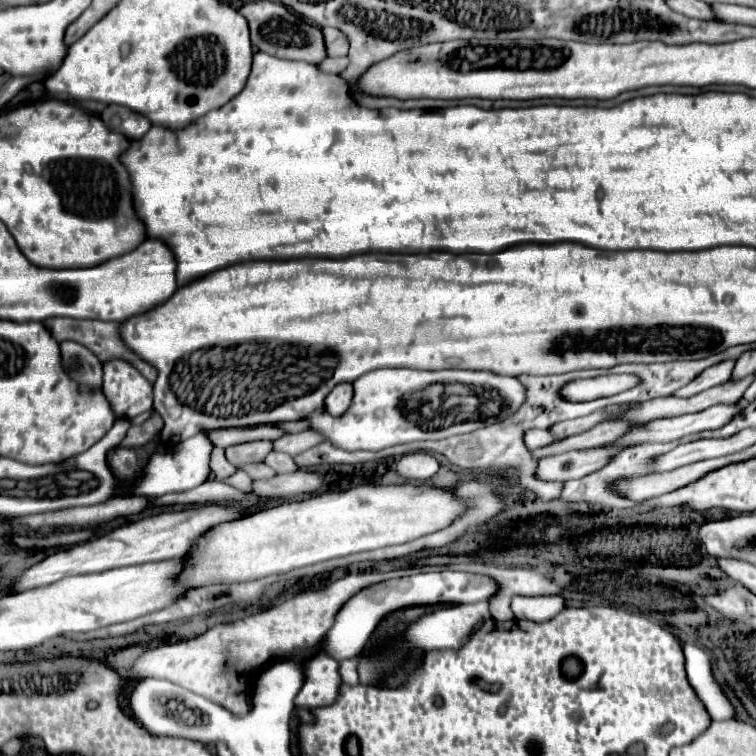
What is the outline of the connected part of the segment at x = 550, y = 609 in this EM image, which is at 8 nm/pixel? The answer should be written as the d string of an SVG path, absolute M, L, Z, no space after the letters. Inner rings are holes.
M536 596L536 598L512 598L512 612L516 618L546 622L564 610L564 598L560 596Z

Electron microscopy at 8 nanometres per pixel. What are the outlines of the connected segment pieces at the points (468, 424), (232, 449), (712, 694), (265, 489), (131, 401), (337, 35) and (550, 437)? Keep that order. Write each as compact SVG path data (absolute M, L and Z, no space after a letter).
M378 368L366 372L354 382L354 398L342 416L332 416L324 408L306 416L308 428L322 434L332 446L342 450L382 450L396 444L416 440L442 440L466 434L488 424L496 424L516 412L526 400L526 386L514 376L500 376L488 370L410 370L410 368Z
M256 440L256 442L244 442L244 444L234 444L226 448L226 458L234 464L246 464L246 462L262 462L262 458L272 452L272 442L270 440Z
M684 644L684 656L688 680L696 690L698 698L704 702L712 720L734 720L736 710L712 674L712 662L708 652L696 644Z
M296 470L296 472L286 472L286 474L276 474L272 478L262 478L252 482L252 492L258 496L266 498L292 498L296 494L306 494L306 492L316 492L322 484L320 474L312 474L306 470Z
M126 360L104 362L102 388L118 418L134 418L152 410L152 384Z
M322 28L324 34L324 44L326 44L326 54L328 56L346 56L348 52L348 44L346 44L346 36L342 36L342 32L338 32L336 28Z
M532 430L526 434L526 446L530 450L536 450L536 448L542 448L542 446L548 446L552 442L556 442L558 438L554 438L554 434L550 430Z

